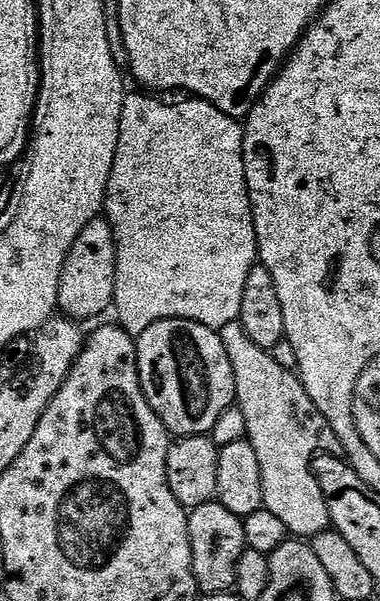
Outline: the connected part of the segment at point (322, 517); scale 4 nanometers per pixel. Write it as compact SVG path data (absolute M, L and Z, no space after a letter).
M239 321L226 324L218 333L226 348L226 356L230 356L230 368L234 368L235 405L239 406L242 416L246 416L246 441L254 448L258 464L262 468L263 509L274 512L274 516L278 516L278 520L286 524L289 535L300 540L311 540L330 526L326 500L312 473L312 461L321 449L320 433L325 433L326 430L324 418L318 412L314 400L310 400L299 377L293 371L282 368L282 364L278 364L278 360L274 360L269 351L258 348L258 344L254 344L254 340L246 336Z

